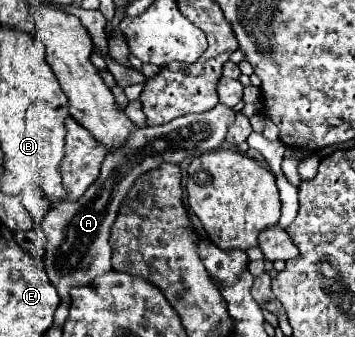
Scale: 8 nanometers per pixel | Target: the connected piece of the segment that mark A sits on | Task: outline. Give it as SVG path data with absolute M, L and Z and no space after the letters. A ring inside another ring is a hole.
M218 103L212 111L206 111L206 113L178 117L158 127L134 129L120 151L106 155L96 183L88 187L82 199L74 203L64 201L48 211L46 219L38 227L46 237L44 267L50 277L50 283L58 289L60 301L68 303L70 289L84 287L94 277L100 277L112 271L112 261L110 261L112 249L108 245L110 227L116 219L122 199L126 197L128 189L138 179L138 175L162 163L182 163L188 157L198 157L202 153L216 151L218 147L222 147L232 121L234 121L234 111Z

